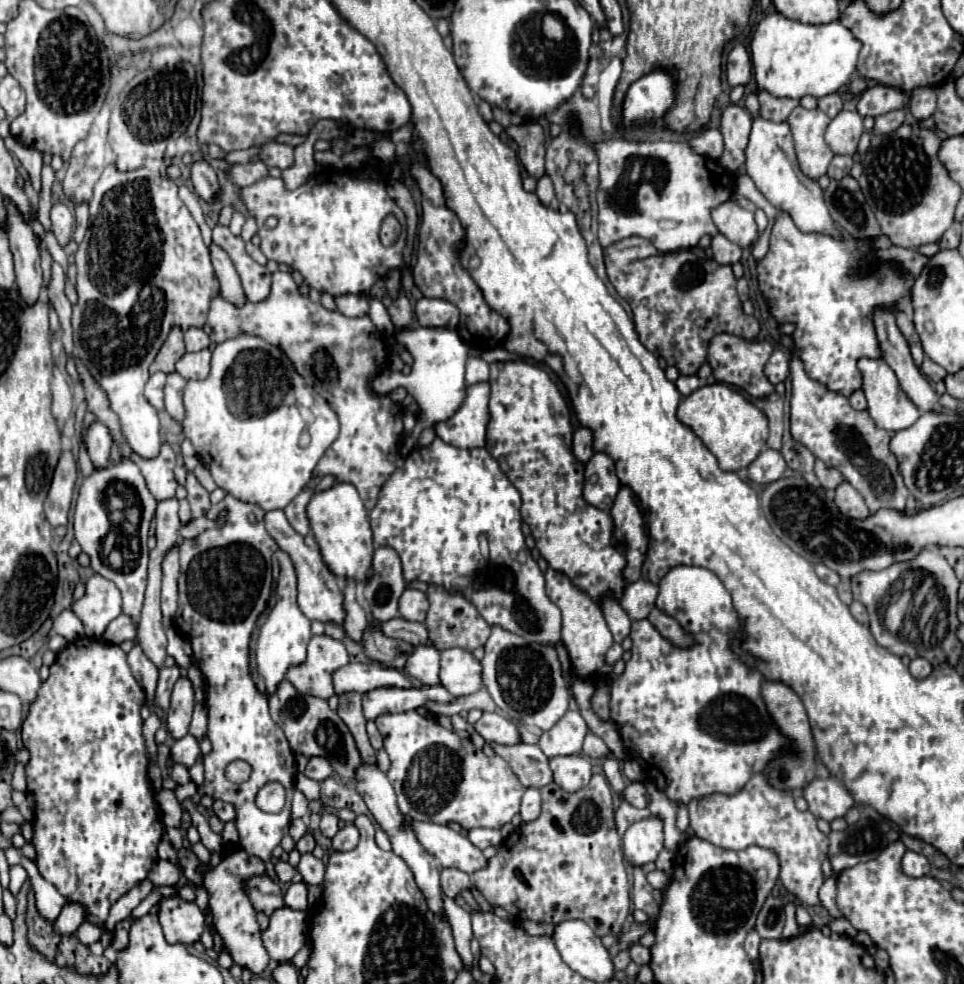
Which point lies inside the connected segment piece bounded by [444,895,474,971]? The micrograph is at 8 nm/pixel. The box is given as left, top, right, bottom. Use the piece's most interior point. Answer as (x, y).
(459, 920)

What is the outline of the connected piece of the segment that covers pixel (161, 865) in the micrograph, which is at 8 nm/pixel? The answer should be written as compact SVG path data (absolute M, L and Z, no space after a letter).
M158 861L152 871L148 873L148 879L156 885L156 887L172 887L178 883L180 879L180 871L178 867L174 867L170 861Z

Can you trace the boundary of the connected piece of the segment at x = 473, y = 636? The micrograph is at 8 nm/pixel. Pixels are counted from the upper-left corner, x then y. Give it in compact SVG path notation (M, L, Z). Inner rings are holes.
M430 585L426 595L430 601L430 609L428 609L424 627L428 629L428 637L436 649L444 651L444 649L458 647L462 651L474 651L476 647L482 647L486 643L486 639L490 635L490 625L480 617L476 607L472 603L468 603L460 593L450 595L442 587Z

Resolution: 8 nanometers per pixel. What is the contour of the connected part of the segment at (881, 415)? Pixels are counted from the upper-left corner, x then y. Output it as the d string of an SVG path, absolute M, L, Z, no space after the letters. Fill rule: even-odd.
M860 359L858 363L862 375L864 375L864 385L862 391L868 399L868 413L874 419L874 423L886 431L902 431L908 429L916 423L916 419L922 415L916 405L904 395L904 391L900 389L900 383L894 375L894 371L888 367L888 363L884 363L884 359Z

